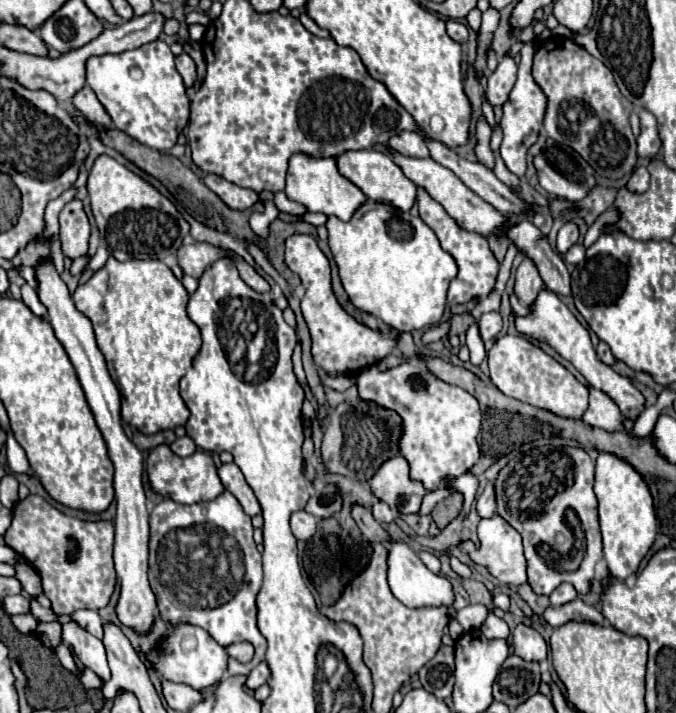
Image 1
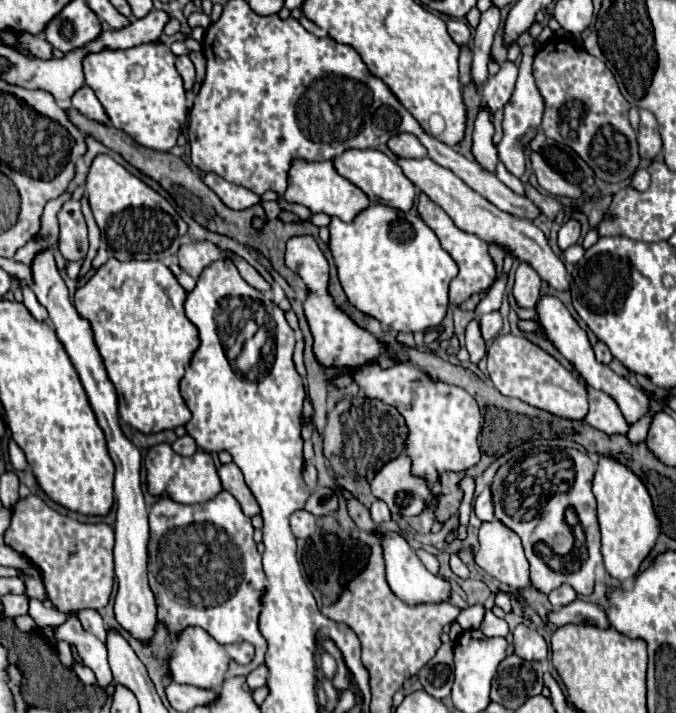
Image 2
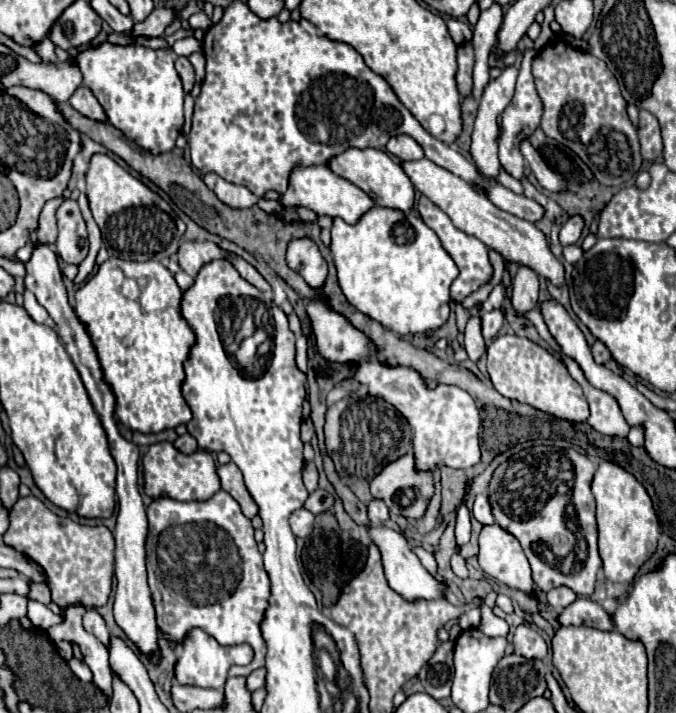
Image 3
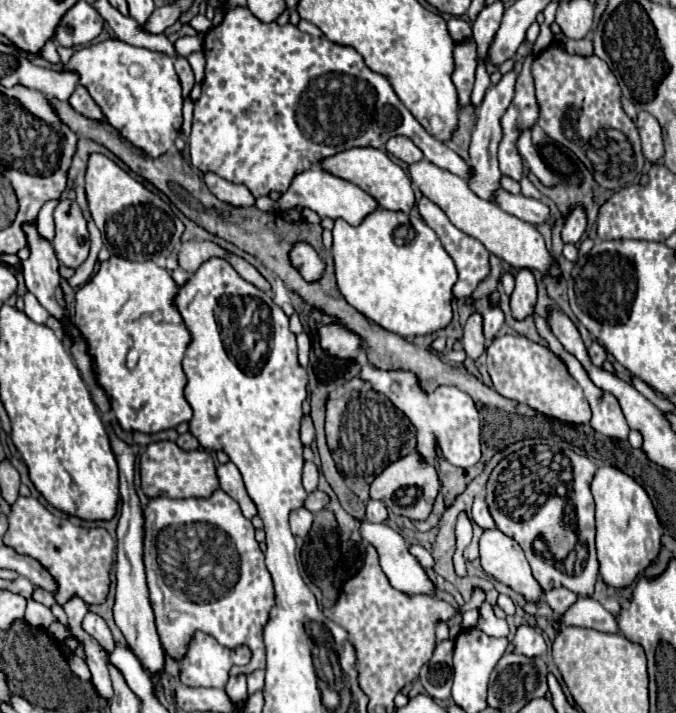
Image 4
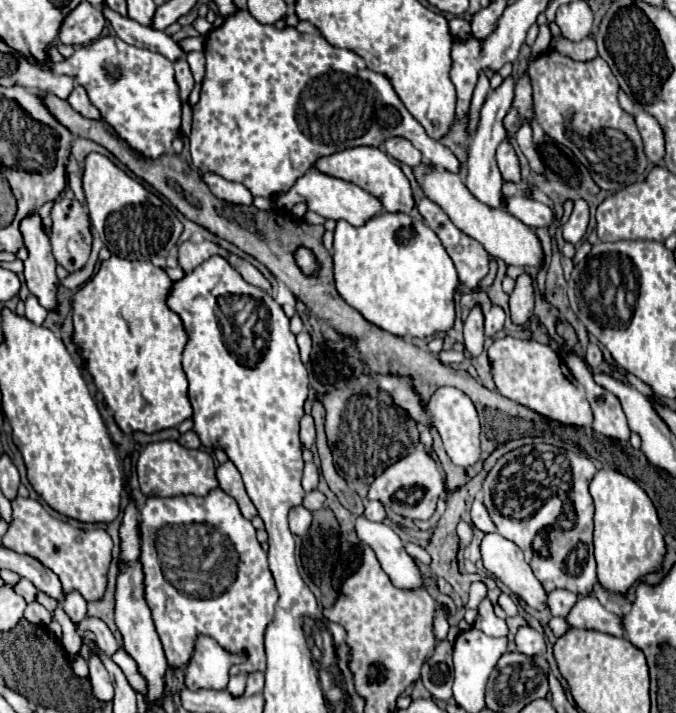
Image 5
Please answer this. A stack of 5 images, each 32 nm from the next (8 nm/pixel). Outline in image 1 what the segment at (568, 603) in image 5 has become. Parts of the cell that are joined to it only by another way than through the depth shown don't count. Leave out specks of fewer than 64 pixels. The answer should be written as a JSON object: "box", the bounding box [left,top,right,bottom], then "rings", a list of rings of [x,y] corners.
{"box":[550,584,578,606],"rings":[[[560,584],[552,594],[550,594],[550,602],[552,606],[562,606],[566,602],[572,602],[578,596],[578,592],[572,588],[572,584]]]}

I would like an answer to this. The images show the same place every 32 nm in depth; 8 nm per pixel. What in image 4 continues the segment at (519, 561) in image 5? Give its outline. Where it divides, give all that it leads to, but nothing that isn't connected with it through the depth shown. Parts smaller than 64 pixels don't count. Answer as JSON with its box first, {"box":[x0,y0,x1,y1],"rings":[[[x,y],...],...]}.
{"box":[480,528,544,602],"rings":[[[498,528],[482,532],[480,564],[488,576],[494,576],[508,588],[524,594],[528,602],[536,602],[544,596],[540,584],[532,576],[520,544],[516,544],[510,536],[504,536]]]}

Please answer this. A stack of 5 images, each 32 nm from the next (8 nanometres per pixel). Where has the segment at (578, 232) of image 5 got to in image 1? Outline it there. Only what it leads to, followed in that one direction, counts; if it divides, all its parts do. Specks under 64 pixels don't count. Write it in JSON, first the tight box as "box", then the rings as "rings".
{"box":[556,222,578,256],"rings":[[[566,222],[560,230],[558,230],[558,240],[556,240],[556,252],[560,256],[564,256],[568,252],[568,248],[572,244],[576,244],[578,240],[578,226],[574,222]]]}

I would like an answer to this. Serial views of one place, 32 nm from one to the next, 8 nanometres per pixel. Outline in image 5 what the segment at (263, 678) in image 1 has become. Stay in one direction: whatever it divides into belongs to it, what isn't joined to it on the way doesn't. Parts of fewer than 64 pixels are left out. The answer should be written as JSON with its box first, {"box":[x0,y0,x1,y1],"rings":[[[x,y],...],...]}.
{"box":[246,672,264,696],"rings":[[[252,672],[252,674],[248,674],[246,696],[252,696],[256,692],[262,692],[262,688],[264,688],[264,672]]]}

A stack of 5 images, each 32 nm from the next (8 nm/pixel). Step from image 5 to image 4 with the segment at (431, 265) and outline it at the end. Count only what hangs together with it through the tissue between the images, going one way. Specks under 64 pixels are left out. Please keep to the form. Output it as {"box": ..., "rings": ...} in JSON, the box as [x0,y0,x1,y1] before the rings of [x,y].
{"box":[332,208,458,338],"rings":[[[376,208],[358,226],[350,226],[340,218],[334,220],[332,238],[332,256],[338,288],[348,300],[348,304],[362,312],[366,318],[404,338],[432,334],[450,324],[452,286],[458,278],[458,272],[454,260],[442,248],[436,232],[428,228],[422,218],[408,216],[404,212],[388,212],[386,208]]]}

